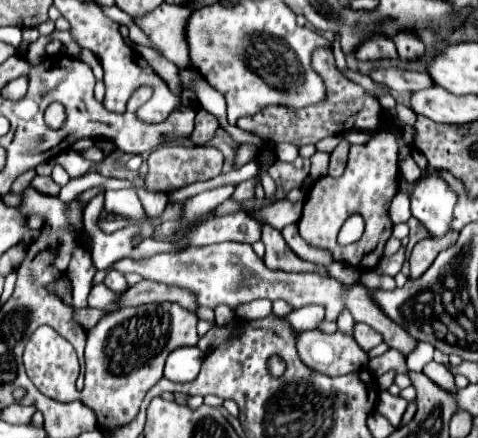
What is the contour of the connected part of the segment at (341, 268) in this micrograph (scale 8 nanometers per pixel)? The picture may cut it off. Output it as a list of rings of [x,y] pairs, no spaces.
[[[334,263],[334,265],[326,265],[326,269],[330,269],[330,277],[346,281],[346,285],[352,285],[352,281],[356,283],[360,279],[360,271],[356,271],[356,267],[346,265],[346,263]]]

